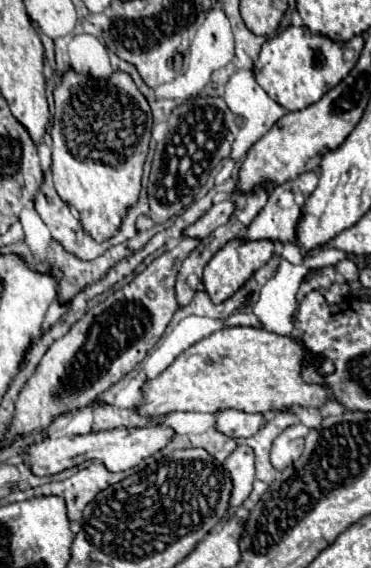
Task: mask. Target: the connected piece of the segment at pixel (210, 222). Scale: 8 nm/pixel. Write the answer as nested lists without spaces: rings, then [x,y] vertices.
[[[231,201],[217,203],[199,221],[195,221],[187,229],[183,229],[183,235],[185,237],[193,237],[193,239],[205,239],[219,225],[225,225],[227,223],[227,217],[231,217]]]

